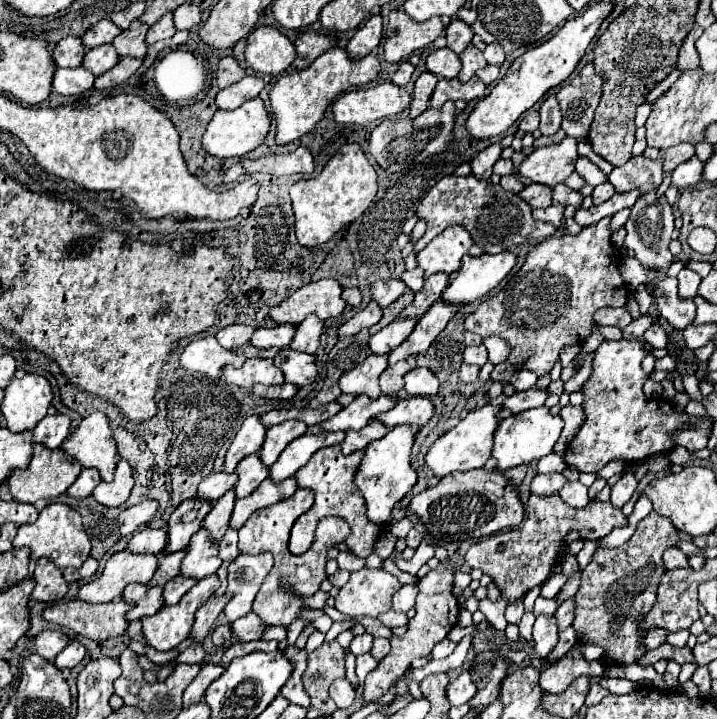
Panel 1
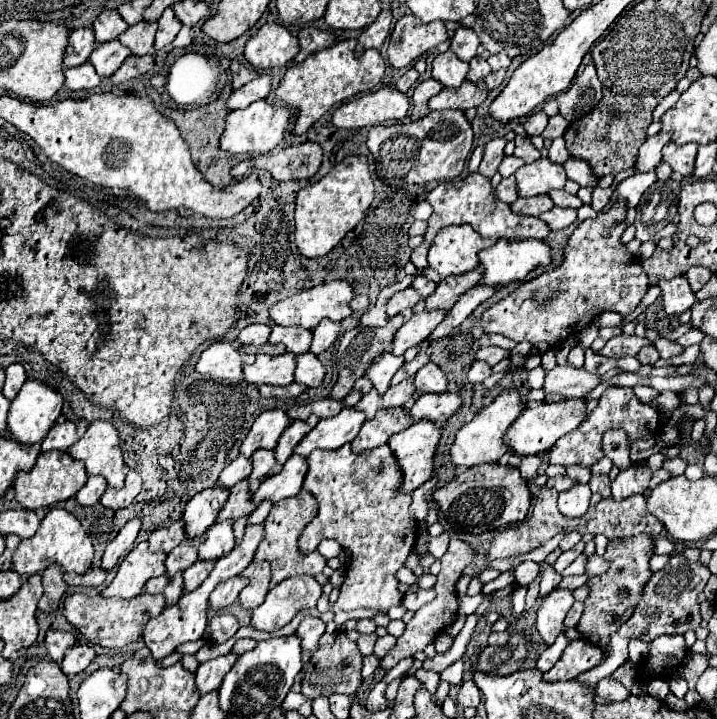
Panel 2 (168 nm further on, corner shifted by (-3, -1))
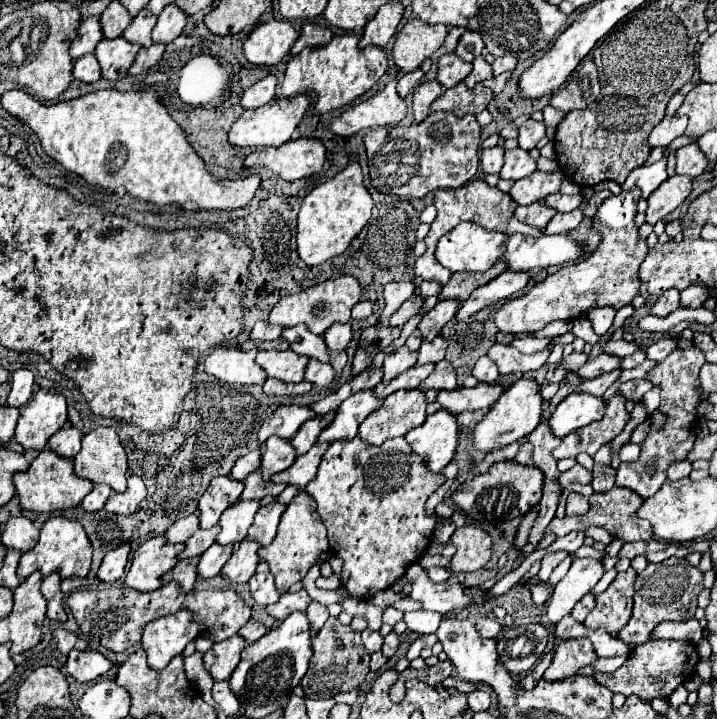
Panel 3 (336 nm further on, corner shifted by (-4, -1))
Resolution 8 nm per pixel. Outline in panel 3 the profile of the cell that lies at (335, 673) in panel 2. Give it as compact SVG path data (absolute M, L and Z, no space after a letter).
M329 617L321 631L313 639L313 657L309 671L301 679L305 697L309 699L329 699L337 693L355 689L365 681L369 673L369 653L363 649L361 633L353 631L349 625L343 625L337 617Z

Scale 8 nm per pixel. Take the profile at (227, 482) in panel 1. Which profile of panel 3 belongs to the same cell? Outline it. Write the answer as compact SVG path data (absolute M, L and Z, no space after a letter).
M249 451L249 453L241 455L231 471L231 477L237 481L243 481L249 473L259 469L259 461L261 461L261 451Z

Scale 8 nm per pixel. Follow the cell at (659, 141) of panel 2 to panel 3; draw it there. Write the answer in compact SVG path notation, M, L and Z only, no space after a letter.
M663 117L663 121L653 129L651 137L649 137L649 145L651 147L659 147L659 145L669 145L673 139L677 139L679 135L685 133L687 127L687 117Z

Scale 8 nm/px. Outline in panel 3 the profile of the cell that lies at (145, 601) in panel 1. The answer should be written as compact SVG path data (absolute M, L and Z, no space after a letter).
M191 557L191 559L181 559L165 577L163 581L169 583L169 581L175 581L181 585L181 589L193 589L195 581L197 581L197 563L199 563L199 557Z

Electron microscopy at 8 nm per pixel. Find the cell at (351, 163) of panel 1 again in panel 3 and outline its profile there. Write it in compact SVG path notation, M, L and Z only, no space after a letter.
M349 163L327 183L315 187L303 201L297 223L297 251L305 265L321 265L341 255L371 219L373 199L363 185L359 163Z

